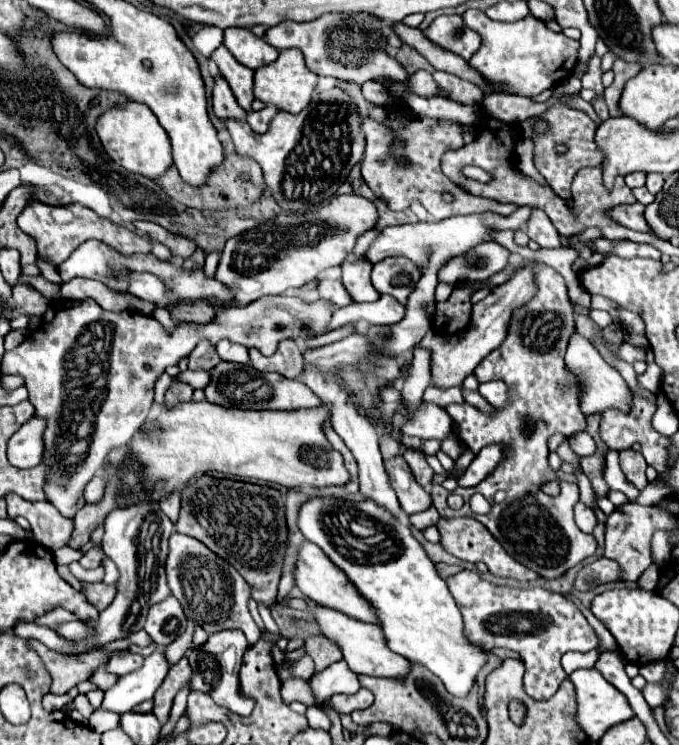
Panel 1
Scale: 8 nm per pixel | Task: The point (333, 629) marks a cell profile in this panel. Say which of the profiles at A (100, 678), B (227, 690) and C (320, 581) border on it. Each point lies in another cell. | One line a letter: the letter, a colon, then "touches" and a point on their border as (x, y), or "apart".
A: apart
B: apart
C: touches (347, 615)

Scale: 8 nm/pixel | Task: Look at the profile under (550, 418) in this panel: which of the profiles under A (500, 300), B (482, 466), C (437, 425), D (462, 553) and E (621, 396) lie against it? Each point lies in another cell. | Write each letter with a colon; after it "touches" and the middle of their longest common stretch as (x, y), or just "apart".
A: touches (511, 317)
B: touches (493, 469)
C: touches (452, 421)
D: touches (496, 539)
E: touches (570, 376)

